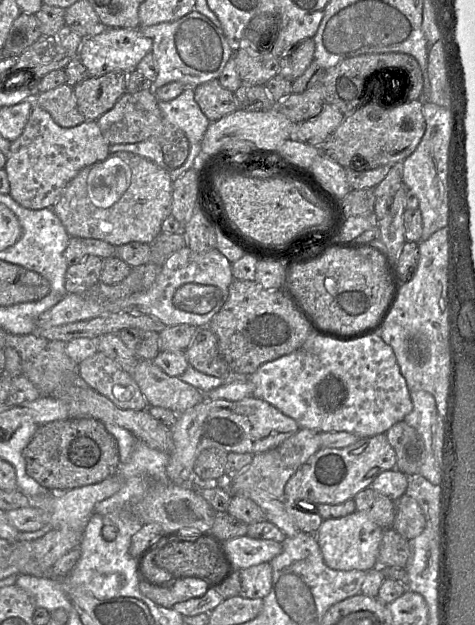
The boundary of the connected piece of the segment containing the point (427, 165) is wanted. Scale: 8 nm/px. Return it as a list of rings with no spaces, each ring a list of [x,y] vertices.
[[[431,102],[422,104],[425,132],[414,152],[400,165],[403,185],[418,199],[422,216],[421,241],[447,227],[447,166],[448,144],[451,133],[451,114],[448,108]]]

